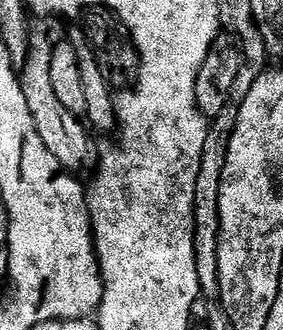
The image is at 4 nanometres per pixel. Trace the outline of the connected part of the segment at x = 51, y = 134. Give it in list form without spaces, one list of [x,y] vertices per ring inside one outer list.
[[[33,29],[28,35],[28,55],[18,74],[22,96],[26,96],[26,108],[30,108],[30,116],[34,116],[34,128],[38,128],[42,144],[54,152],[58,164],[65,171],[80,172],[76,170],[82,169],[92,158],[92,142],[88,139],[89,131],[85,123],[77,115],[62,108],[58,101],[54,92],[54,79],[50,77],[50,56],[54,56],[53,39],[48,39],[46,31]]]

